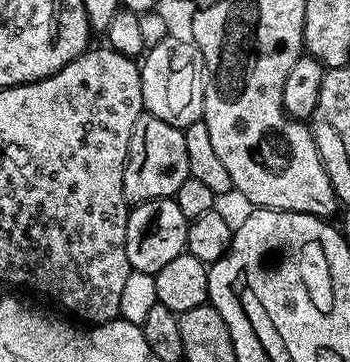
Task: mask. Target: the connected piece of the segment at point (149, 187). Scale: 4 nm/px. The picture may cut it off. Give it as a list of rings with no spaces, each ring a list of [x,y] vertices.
[[[143,112],[142,116],[136,119],[136,127],[132,127],[128,159],[124,167],[124,199],[131,206],[135,206],[152,199],[173,197],[176,191],[180,191],[180,183],[184,183],[189,177],[190,164],[185,132],[172,127],[172,123],[164,123],[164,119],[156,119],[151,113]]]

